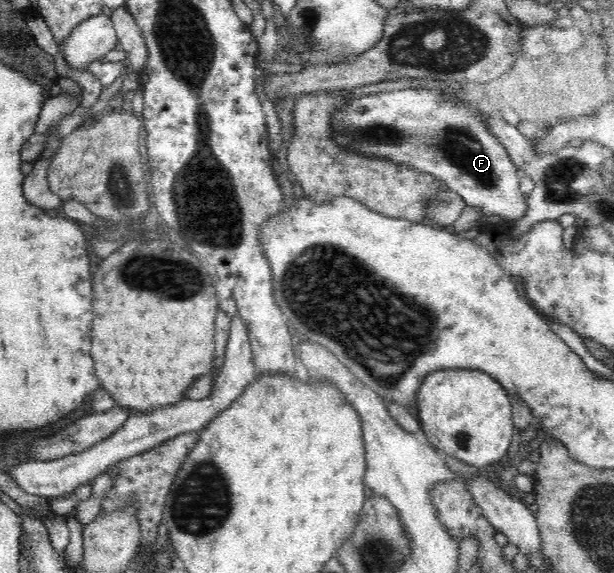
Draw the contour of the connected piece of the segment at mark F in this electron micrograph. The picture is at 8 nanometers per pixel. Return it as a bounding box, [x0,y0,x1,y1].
[331,88,528,222]

